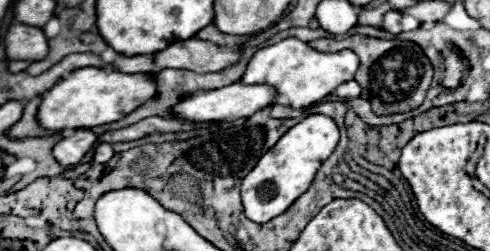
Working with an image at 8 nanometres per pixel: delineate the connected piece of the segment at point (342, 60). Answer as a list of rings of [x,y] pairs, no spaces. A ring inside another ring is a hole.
[[[284,38],[272,46],[260,48],[250,58],[248,68],[240,80],[242,84],[268,84],[276,90],[280,102],[288,104],[290,108],[308,108],[334,92],[336,86],[340,86],[342,82],[352,80],[358,66],[360,60],[352,50],[326,54],[310,48],[310,44],[298,38]]]

